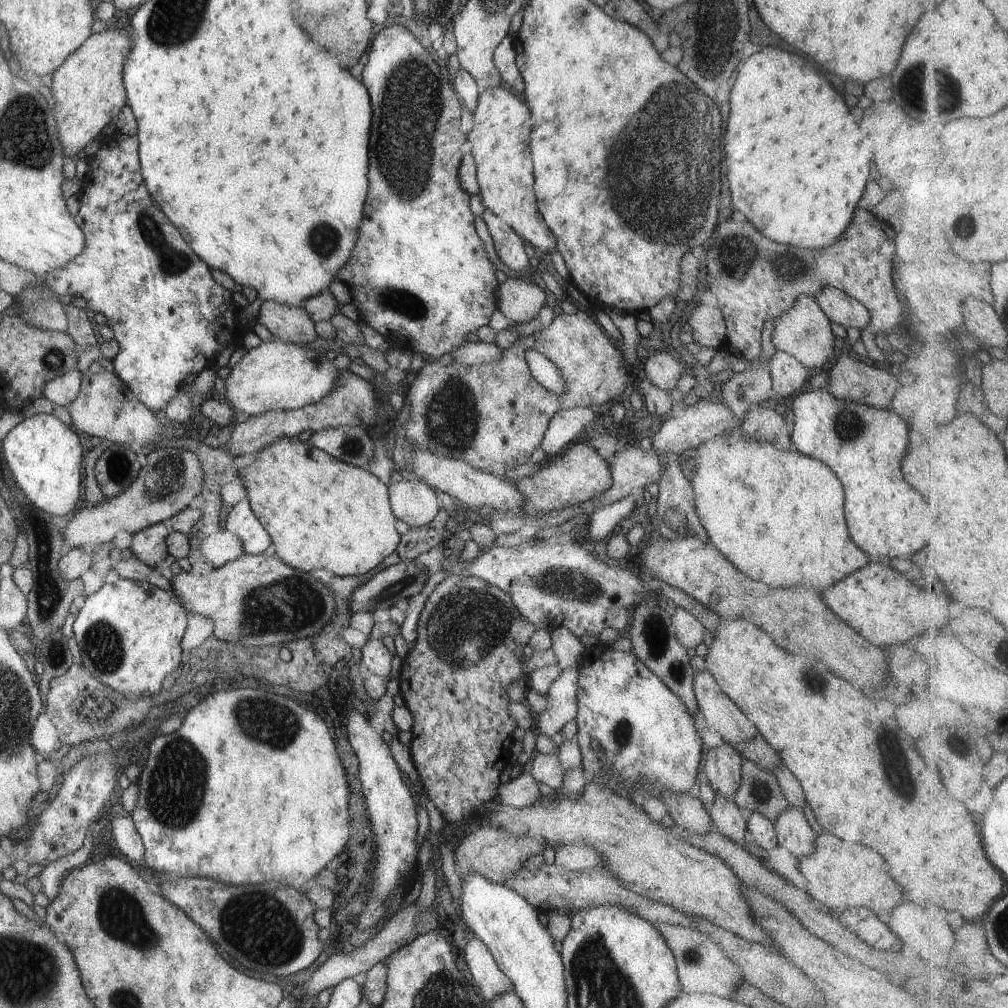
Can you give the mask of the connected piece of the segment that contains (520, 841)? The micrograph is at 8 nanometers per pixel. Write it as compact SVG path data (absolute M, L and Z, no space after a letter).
M480 826L462 844L454 850L455 866L459 868L466 879L471 873L480 873L493 883L502 885L506 879L521 869L522 863L537 854L542 854L546 847L542 837L514 837L505 830L495 829L493 826Z

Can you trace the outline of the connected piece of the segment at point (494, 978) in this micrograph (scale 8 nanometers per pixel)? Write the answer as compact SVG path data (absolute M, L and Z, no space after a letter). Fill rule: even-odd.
M467 935L468 943L464 948L465 959L472 974L477 992L489 1005L495 996L514 991L514 984L502 972L488 947L475 935Z

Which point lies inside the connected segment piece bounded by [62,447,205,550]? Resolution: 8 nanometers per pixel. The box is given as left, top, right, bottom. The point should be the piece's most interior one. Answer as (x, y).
(173, 477)

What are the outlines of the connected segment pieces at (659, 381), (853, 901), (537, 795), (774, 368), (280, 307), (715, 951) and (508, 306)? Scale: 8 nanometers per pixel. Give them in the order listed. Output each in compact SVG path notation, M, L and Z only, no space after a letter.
M654 351L644 362L644 370L647 379L652 384L667 391L677 388L677 384L687 367L679 358L667 352Z
M824 830L815 840L815 851L799 860L799 869L807 880L808 888L806 890L812 898L819 900L825 909L840 908L840 910L845 911L852 907L866 907L878 917L888 916L890 910L896 908L902 902L902 888L888 876L886 862L876 850L872 850L868 846L862 846L862 844L844 842L844 840L832 836Z
M521 773L497 788L497 799L508 806L523 809L535 805L545 798L538 789L538 781L530 773Z
M776 351L769 360L769 369L773 382L772 394L777 400L792 396L803 388L806 380L813 374L800 361L787 352Z
M264 301L260 307L257 322L260 322L287 343L312 345L318 338L315 322L303 306L293 307L276 301Z
M680 925L658 926L658 930L662 932L674 953L682 992L686 994L710 993L729 998L729 994L735 991L740 983L746 981L739 968L706 933Z
M508 277L497 288L497 306L512 322L520 324L532 320L548 300L547 290L535 281Z

